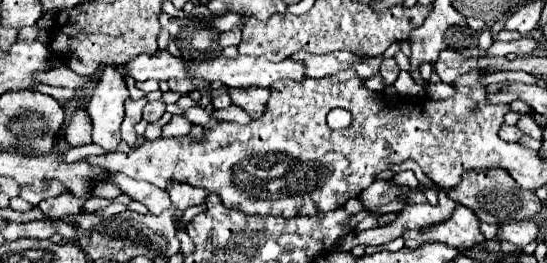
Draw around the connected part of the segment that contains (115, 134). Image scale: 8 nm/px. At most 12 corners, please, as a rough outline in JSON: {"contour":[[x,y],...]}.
{"contour":[[107,66],[87,106],[93,144],[121,142],[123,76]]}

